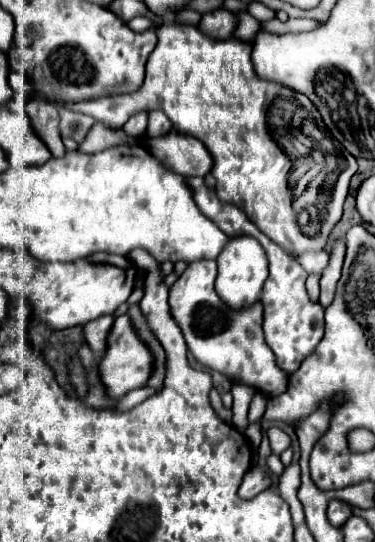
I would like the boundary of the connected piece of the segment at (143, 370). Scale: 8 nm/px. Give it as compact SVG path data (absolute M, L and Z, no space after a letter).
M123 314L115 320L113 330L109 334L107 352L105 352L105 356L101 358L101 364L99 364L99 372L101 372L103 384L111 390L109 392L111 398L121 398L127 392L145 386L145 382L149 380L149 376L153 372L153 354L145 346L145 342L139 338L129 314Z

